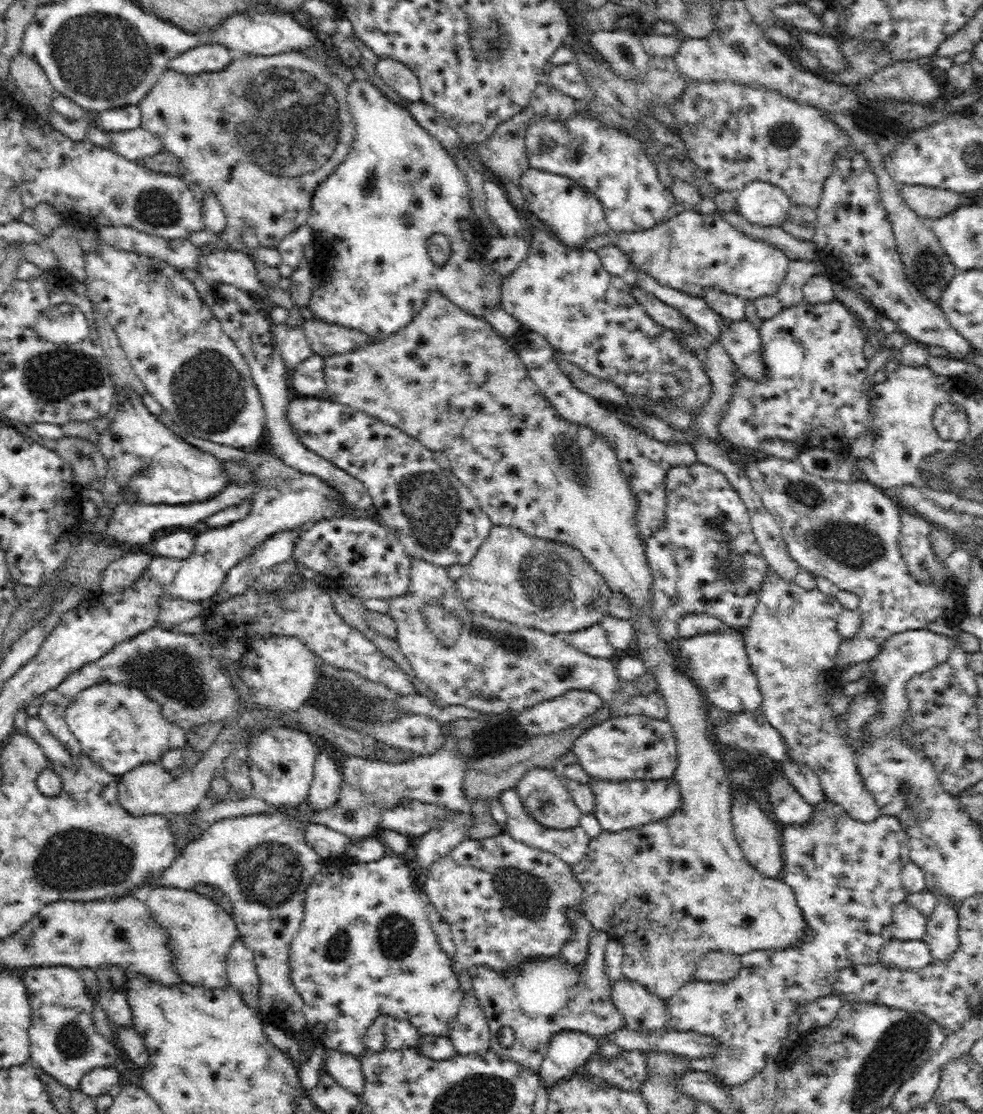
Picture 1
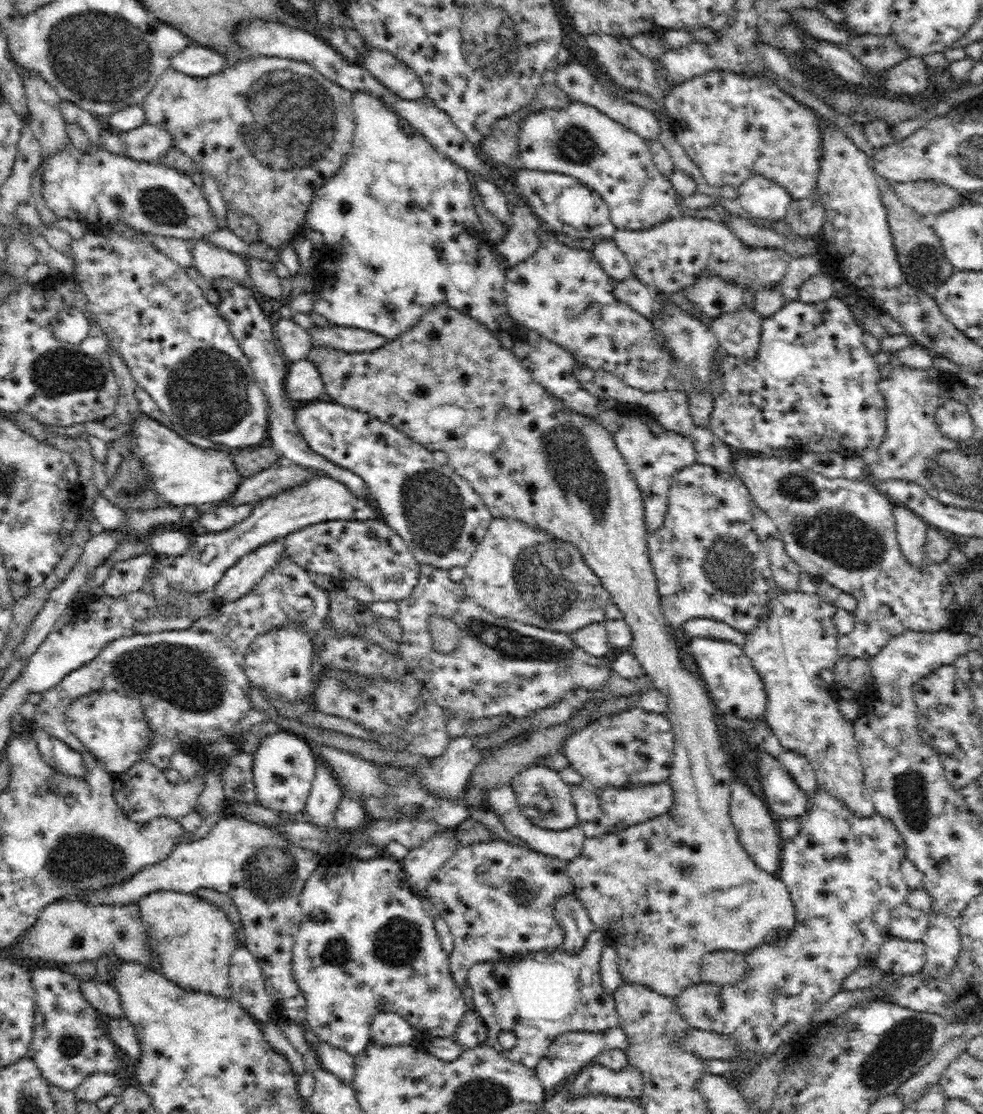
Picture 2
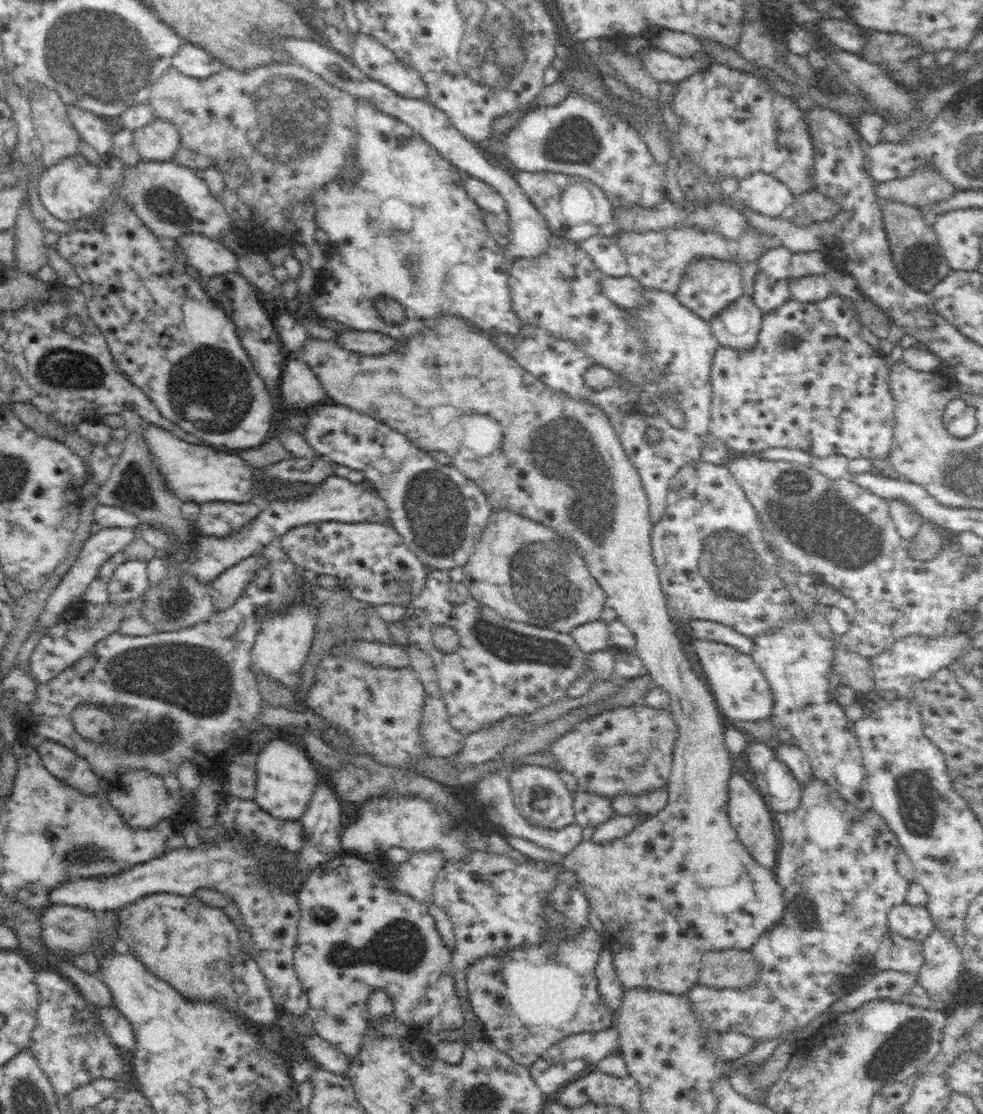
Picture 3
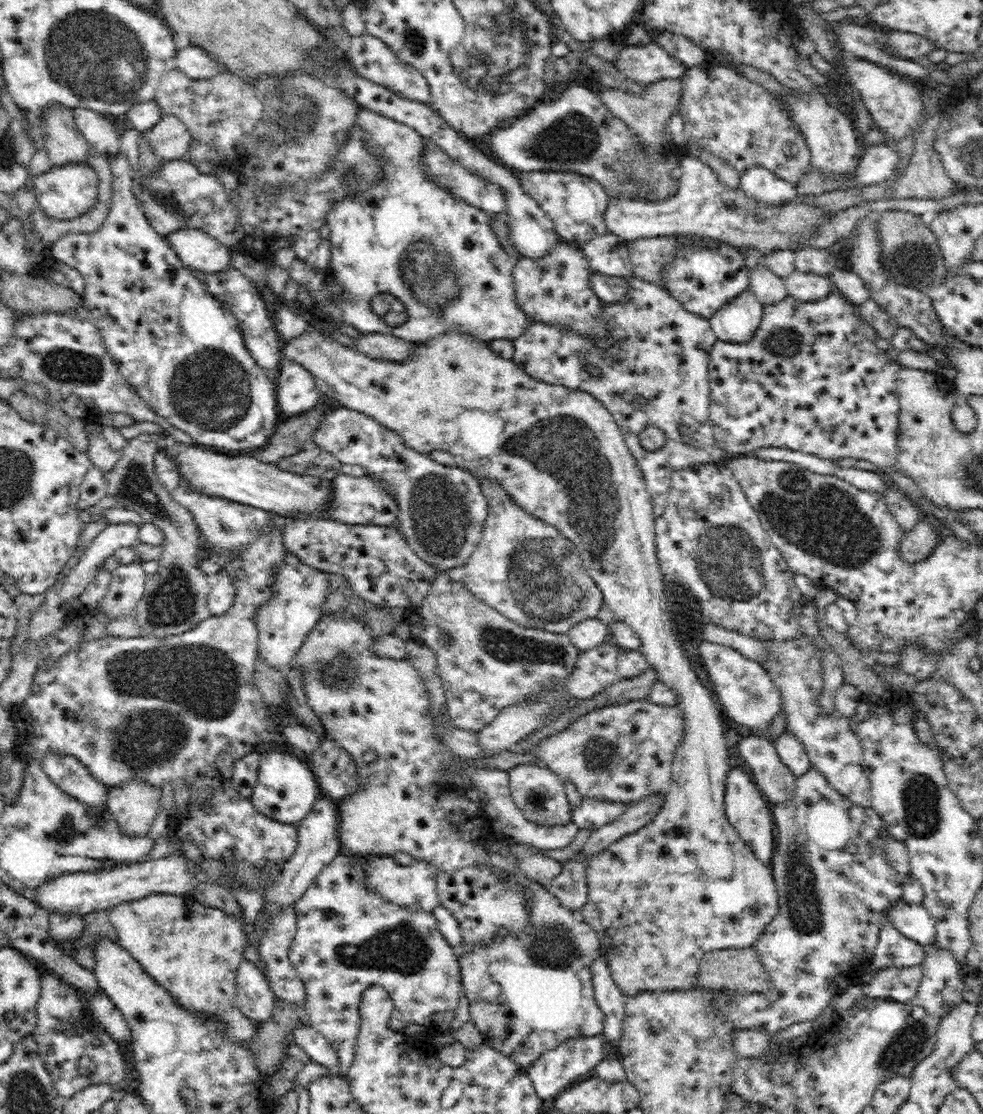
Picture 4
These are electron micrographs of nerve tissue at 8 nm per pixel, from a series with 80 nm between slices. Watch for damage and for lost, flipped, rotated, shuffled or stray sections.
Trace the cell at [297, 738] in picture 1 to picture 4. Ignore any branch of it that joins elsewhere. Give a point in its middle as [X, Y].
[286, 791]

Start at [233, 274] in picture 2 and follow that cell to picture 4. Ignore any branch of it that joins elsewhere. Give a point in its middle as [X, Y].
[200, 252]

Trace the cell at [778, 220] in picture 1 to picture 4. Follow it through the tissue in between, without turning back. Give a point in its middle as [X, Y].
[767, 189]

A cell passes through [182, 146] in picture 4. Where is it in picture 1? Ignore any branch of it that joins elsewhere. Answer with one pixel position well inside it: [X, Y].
[138, 145]

